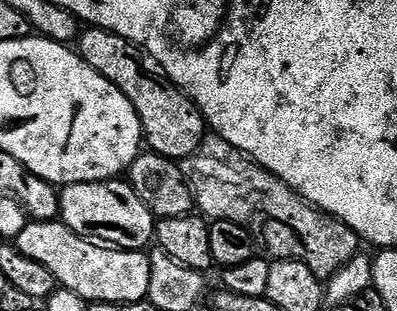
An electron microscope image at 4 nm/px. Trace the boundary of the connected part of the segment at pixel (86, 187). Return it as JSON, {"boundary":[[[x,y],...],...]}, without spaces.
{"boundary":[[[128,181],[80,182],[64,187],[60,196],[60,221],[80,238],[88,238],[98,244],[108,244],[118,250],[139,251],[144,251],[154,241],[153,213],[149,211],[147,204],[143,204],[143,200],[139,200],[139,196],[135,196]]]}

